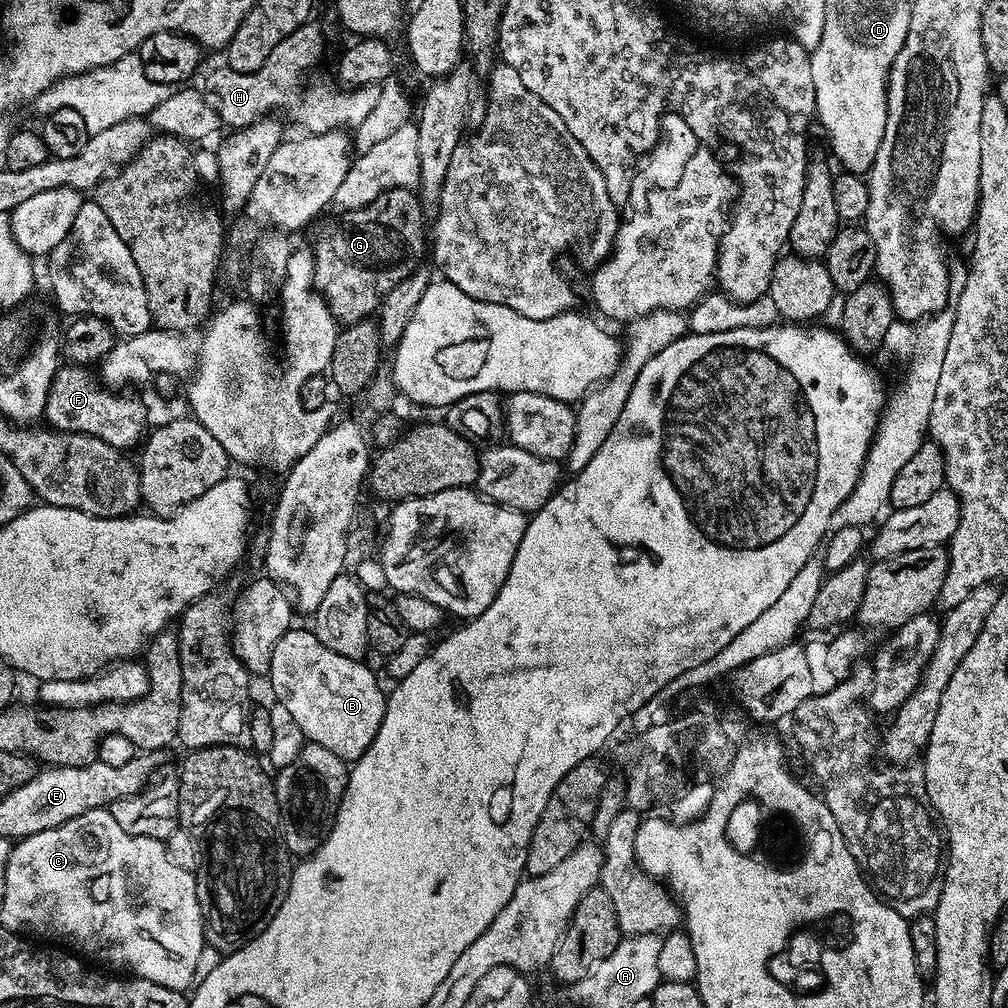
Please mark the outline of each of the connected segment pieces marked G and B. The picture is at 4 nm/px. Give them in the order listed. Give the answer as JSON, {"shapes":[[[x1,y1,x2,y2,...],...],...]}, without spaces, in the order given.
{"shapes":[[[392,188,388,192,382,193,378,198,374,198,374,202,365,205,364,208,354,208,343,213,344,216,332,229,328,232,328,240,320,240,314,244,314,255,316,258,316,275,314,277,315,291,319,292,324,298,324,303,328,305,328,309,332,311,333,318,341,325,347,326,357,324,359,320,369,319,379,309,380,303,386,298,386,294,390,294,390,290,394,290,394,286,398,286,398,282,402,282,402,278,406,278,416,268,421,267,424,256,424,240,426,244,426,232,424,236,424,216,425,209,420,206,420,197,411,188]],[[292,626,274,646,266,680,272,683,275,703,286,706,294,722,302,726,305,741,326,746,326,750,338,754,338,758,354,762,368,749,370,742,374,742,374,734,378,734,378,726,382,726,386,703,385,689,380,689,379,678,366,665,364,660,346,658,346,654,337,654,330,646,322,646,307,627]]]}

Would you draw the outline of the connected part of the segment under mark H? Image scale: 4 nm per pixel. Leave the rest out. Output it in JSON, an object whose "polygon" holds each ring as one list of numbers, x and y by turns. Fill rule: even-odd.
{"polygon":[[315,22,304,24,294,34,282,38,278,46,258,70,239,72,227,66,216,68,202,83,208,103,220,115,221,125,235,130,245,128,261,116,275,113,275,108,284,108,296,96,296,80,300,80,324,56,324,32]]}

